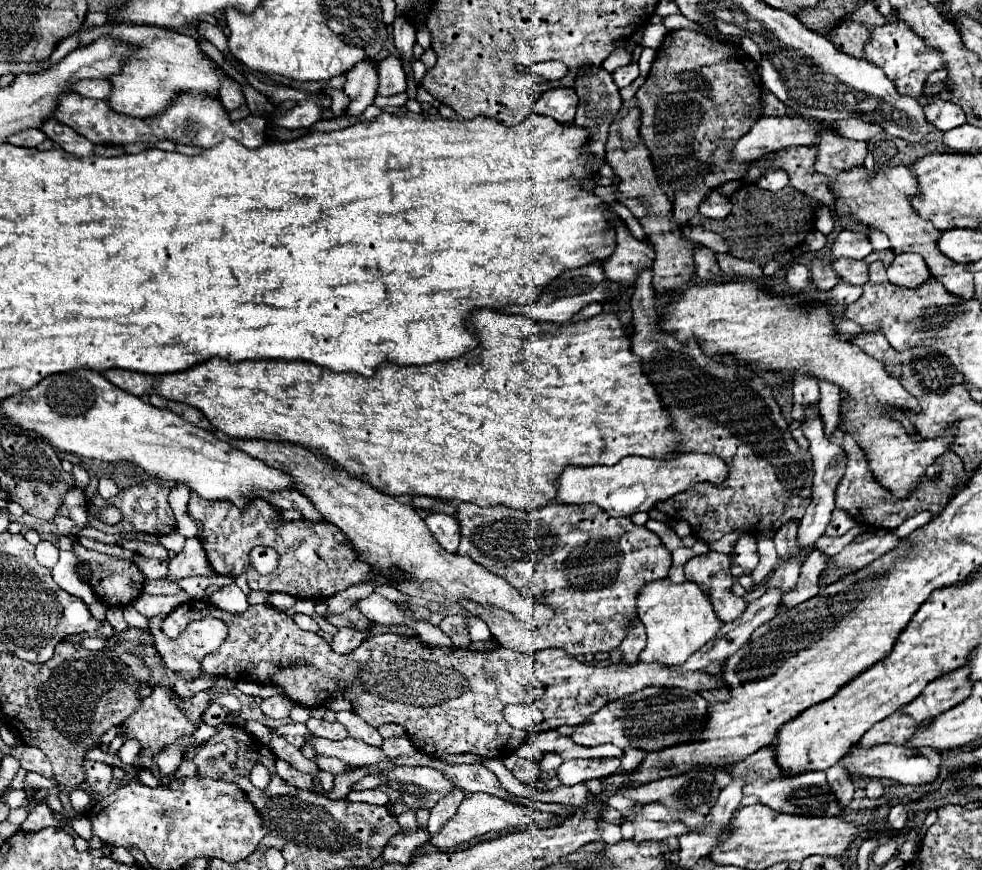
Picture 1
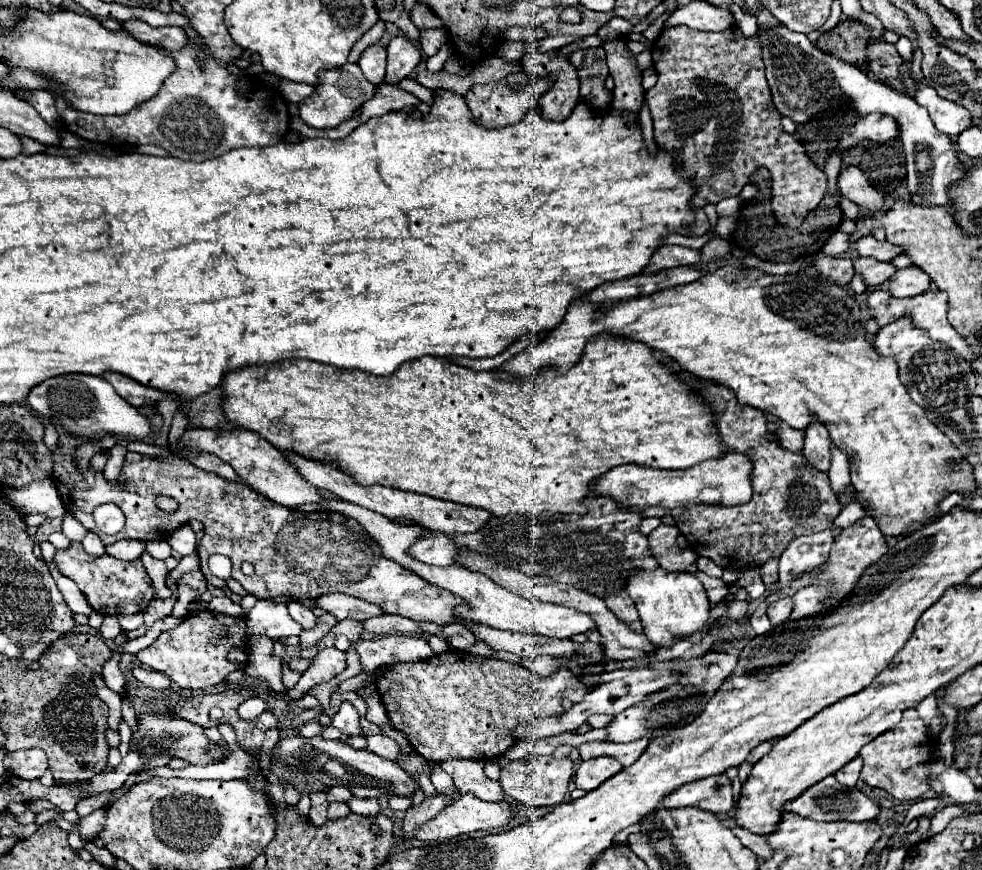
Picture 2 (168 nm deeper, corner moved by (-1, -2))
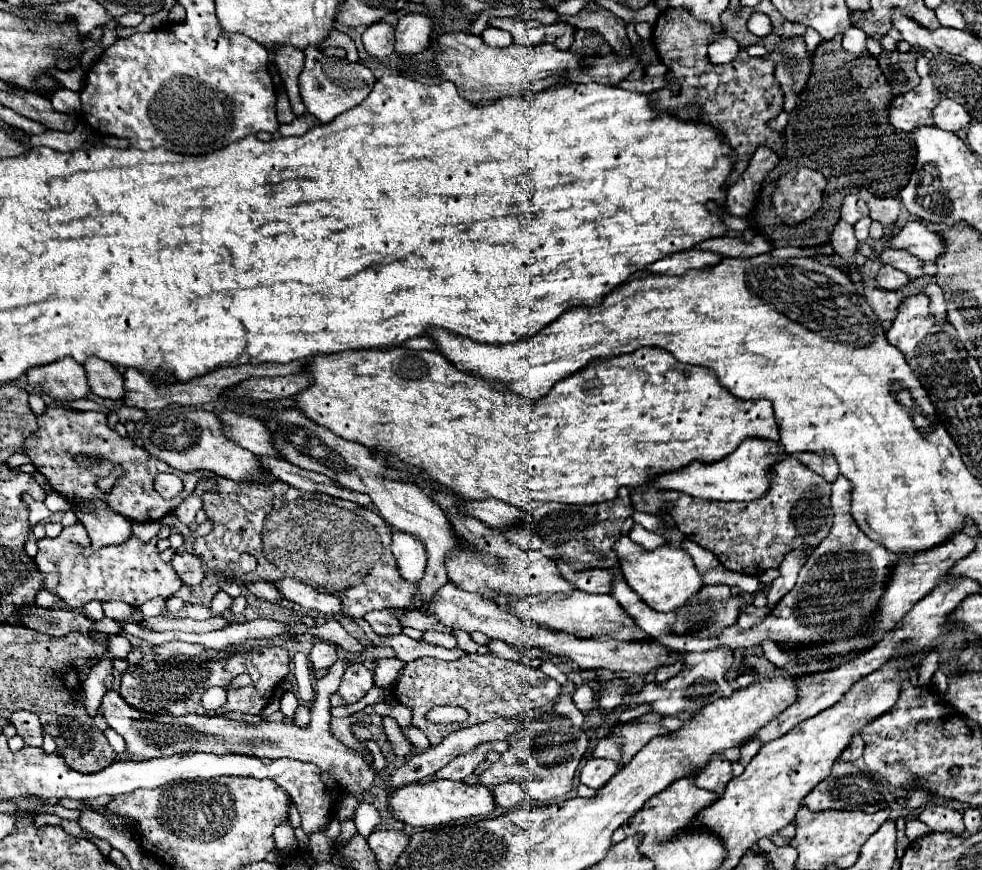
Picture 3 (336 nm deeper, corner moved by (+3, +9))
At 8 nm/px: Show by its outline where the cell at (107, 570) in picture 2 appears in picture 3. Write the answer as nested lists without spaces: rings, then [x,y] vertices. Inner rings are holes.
[[[76,523],[72,527],[64,527],[62,533],[54,539],[50,537],[40,539],[34,563],[38,571],[44,575],[44,589],[60,597],[70,609],[80,609],[92,599],[98,601],[116,599],[128,603],[130,607],[140,607],[142,603],[158,595],[172,597],[182,587],[182,581],[176,575],[174,567],[160,559],[156,543],[158,537],[144,543],[132,535],[120,545],[108,545],[92,551],[90,555],[84,555],[82,549],[90,547],[90,541],[82,525]]]

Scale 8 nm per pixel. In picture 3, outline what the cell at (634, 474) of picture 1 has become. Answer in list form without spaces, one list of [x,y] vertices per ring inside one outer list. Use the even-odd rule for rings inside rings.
[[[756,437],[744,439],[734,453],[730,453],[718,463],[704,465],[704,463],[694,461],[692,465],[688,465],[688,469],[680,469],[676,473],[664,473],[664,477],[660,479],[656,477],[652,485],[660,489],[682,491],[692,497],[710,499],[710,501],[754,501],[768,493],[772,469],[778,461],[786,457],[788,453],[784,451],[780,441],[766,441],[766,439],[756,439]]]

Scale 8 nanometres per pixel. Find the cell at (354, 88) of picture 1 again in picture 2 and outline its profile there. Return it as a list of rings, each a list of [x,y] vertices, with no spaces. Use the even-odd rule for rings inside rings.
[[[382,46],[366,48],[358,60],[358,66],[362,68],[362,72],[370,84],[380,86],[384,82],[384,74],[386,74],[386,48],[382,48]]]

